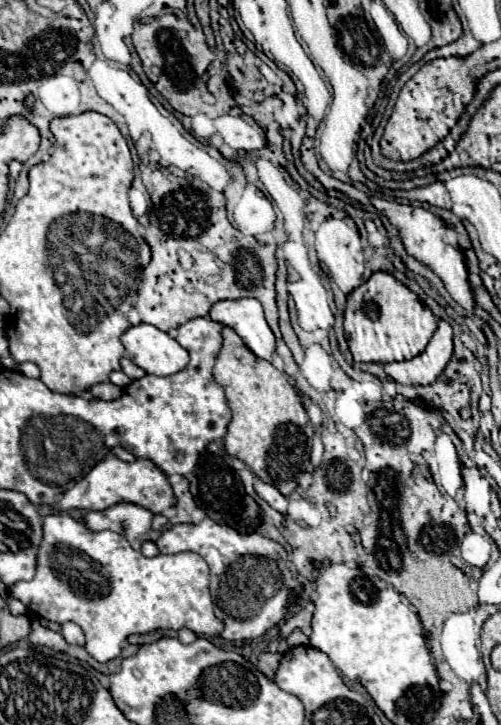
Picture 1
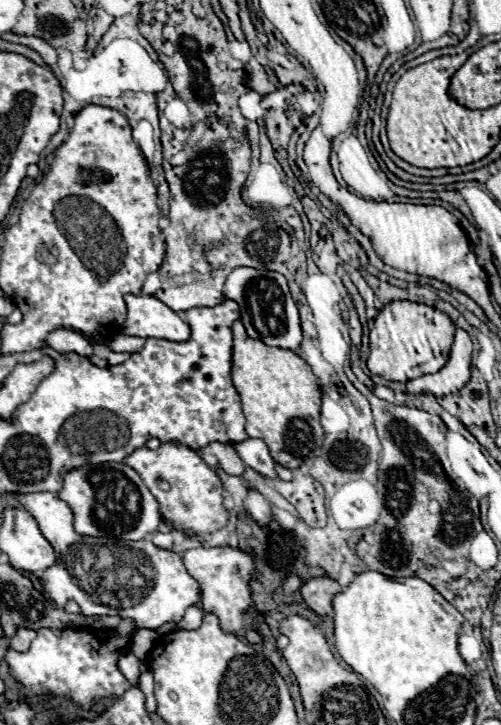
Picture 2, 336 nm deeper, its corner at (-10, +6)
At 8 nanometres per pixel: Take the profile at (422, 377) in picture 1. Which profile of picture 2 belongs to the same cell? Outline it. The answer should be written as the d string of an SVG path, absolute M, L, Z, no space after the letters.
M456 329L456 339L452 343L450 359L444 369L434 375L424 375L420 379L412 379L406 383L408 393L432 393L436 397L450 395L460 391L470 379L470 363L472 363L472 339L464 329Z

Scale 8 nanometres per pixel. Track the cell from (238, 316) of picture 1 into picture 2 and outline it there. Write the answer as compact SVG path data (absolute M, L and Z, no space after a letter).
M236 267L224 283L224 297L240 305L240 321L244 323L252 339L260 339L262 343L270 347L282 347L290 351L296 351L300 347L302 343L300 315L298 315L298 307L294 299L290 297L290 289L284 275L276 271Z

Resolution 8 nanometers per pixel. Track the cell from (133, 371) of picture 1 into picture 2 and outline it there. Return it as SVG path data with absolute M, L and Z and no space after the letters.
M118 335L110 341L110 349L114 351L126 351L126 353L134 353L136 349L142 349L144 339L142 337L132 337L132 335Z

